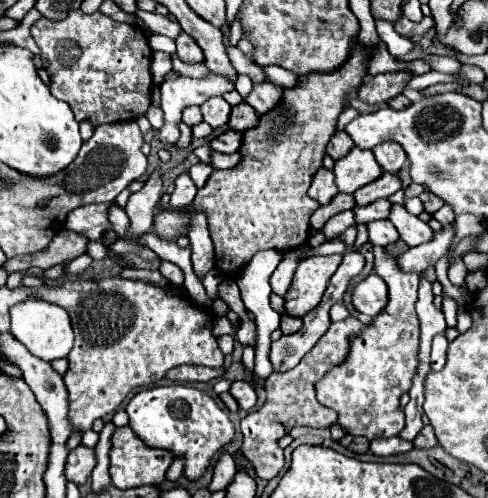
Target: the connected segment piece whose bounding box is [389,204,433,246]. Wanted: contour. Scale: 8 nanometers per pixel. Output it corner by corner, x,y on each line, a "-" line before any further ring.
393,204
389,220
395,224
395,228
401,234
401,240
409,246
419,246
423,242
429,242
433,238
433,230
427,222
423,222
419,216
413,216
405,212
403,204

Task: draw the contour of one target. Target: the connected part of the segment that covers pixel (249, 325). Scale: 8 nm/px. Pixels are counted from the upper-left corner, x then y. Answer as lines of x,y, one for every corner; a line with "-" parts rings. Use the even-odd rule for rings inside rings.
245,320
245,324
243,324
241,332
237,332
237,334
235,334
235,338
237,338
243,346
245,346
245,344
255,346
255,322

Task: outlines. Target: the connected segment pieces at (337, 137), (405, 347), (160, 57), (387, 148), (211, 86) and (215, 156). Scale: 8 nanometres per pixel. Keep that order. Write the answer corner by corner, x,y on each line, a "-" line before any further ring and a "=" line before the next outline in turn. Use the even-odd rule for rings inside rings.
335,132
327,144
327,154
333,158
333,160
339,160
343,158
349,150
353,148
353,140
349,140
349,136
345,132
=
383,247
373,248
375,272
389,286
389,304
371,328
353,338
353,348
345,364
337,366
333,374
317,382
317,400
339,414
339,424
353,436
373,440
377,436
397,436
403,428
403,410
399,408
401,394
409,392
413,372
417,370
417,340
419,320
415,314
419,274
399,268
395,256
=
153,52
153,58
151,58
151,74
153,74
153,82
159,86
161,84
161,78
173,68
173,60
171,60
171,54
167,52
=
385,142
385,144
379,144
377,148
373,148
373,154
379,162
379,166
385,170
385,172
399,172
403,168
403,164
407,162
407,156
405,156
405,150
397,144
397,142
=
207,72
207,76
203,78
187,78
187,76
179,76
177,80
167,80
161,84
161,108
165,114
165,126
161,128
161,140
163,142
177,142
179,140
179,130
177,124
181,122
181,110
187,106
201,106
205,100
209,100
211,96
221,96
225,92
235,90
235,84
231,78
215,74
215,72
=
211,150
211,166
213,168
233,168
237,162
239,162
239,154
237,152
221,154
221,152

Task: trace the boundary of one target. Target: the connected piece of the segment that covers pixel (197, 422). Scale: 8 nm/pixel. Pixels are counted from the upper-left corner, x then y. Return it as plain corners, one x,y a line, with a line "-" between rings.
159,386
141,390
125,406
133,432
153,448
173,450
175,456
185,456
185,476
195,480
209,466
211,458
235,436
233,424
215,400
191,386

